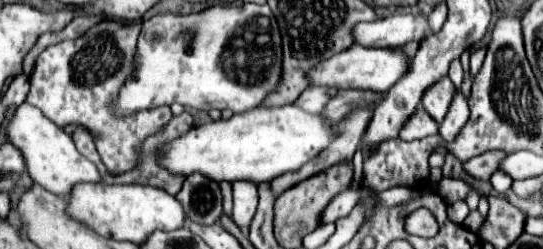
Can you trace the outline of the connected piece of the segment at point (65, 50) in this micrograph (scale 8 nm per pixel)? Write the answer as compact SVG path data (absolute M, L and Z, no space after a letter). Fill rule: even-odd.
M103 20L75 40L45 48L31 72L31 90L27 102L39 108L51 122L65 128L67 124L83 124L97 134L97 152L113 174L123 174L139 166L141 144L145 138L161 132L173 118L169 106L137 112L135 116L115 116L113 104L119 88L135 70L137 38L141 22Z

